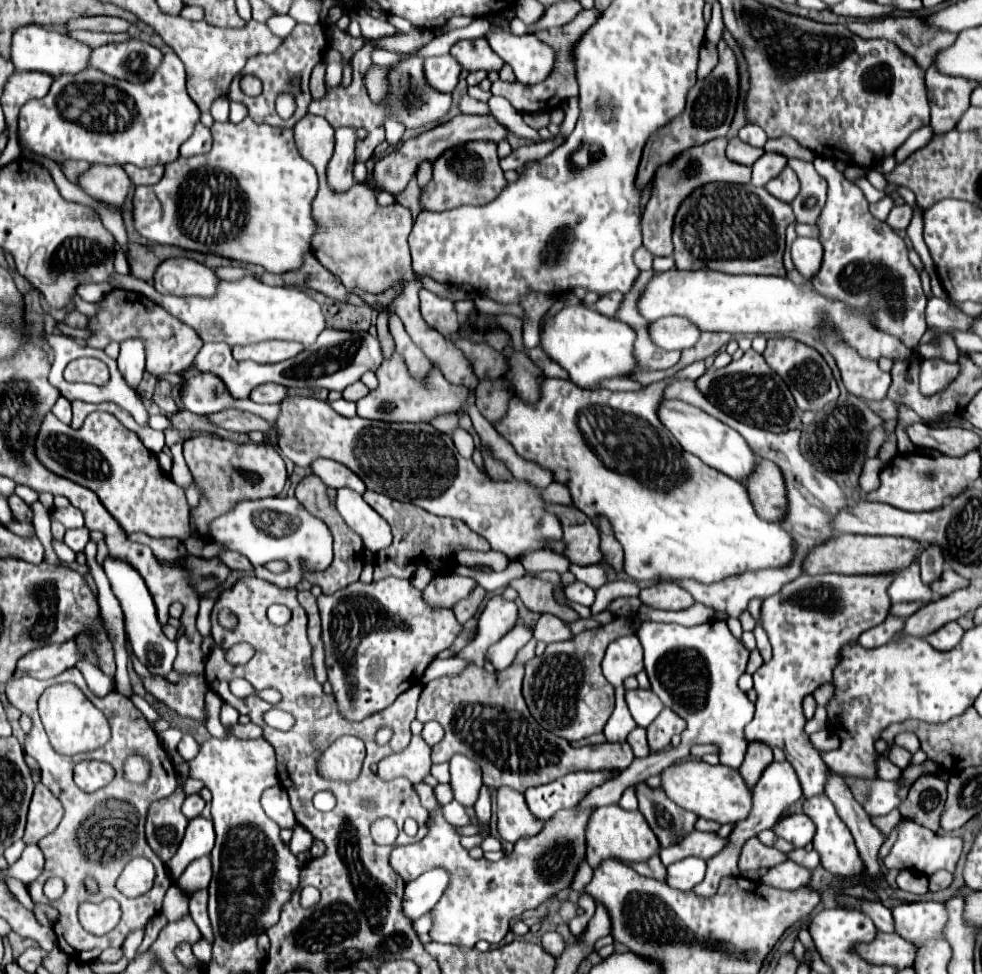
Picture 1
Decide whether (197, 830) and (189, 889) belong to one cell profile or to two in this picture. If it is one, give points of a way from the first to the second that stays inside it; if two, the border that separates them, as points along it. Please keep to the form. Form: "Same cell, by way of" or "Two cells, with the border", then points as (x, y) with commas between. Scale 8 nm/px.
Two cells, with the border (174, 882), (176, 879), (179, 879), (179, 876), (193, 860), (210, 855)

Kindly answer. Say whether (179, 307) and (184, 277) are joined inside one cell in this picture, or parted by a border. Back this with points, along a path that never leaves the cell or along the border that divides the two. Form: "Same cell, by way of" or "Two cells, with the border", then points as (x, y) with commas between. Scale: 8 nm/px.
Two cells, with the border (154, 285), (154, 287), (157, 289), (157, 292), (160, 292), (164, 295), (212, 298), (215, 297), (215, 294), (218, 294), (218, 289), (222, 281)

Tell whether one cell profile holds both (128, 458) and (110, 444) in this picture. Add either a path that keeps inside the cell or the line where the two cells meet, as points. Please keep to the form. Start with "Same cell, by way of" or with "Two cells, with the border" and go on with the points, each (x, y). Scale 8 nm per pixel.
Same cell, by way of (115, 458)

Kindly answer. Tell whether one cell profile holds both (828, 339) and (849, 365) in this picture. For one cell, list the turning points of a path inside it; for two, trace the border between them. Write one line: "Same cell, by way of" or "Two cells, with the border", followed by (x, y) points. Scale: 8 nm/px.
Same cell, by way of (838, 352)

